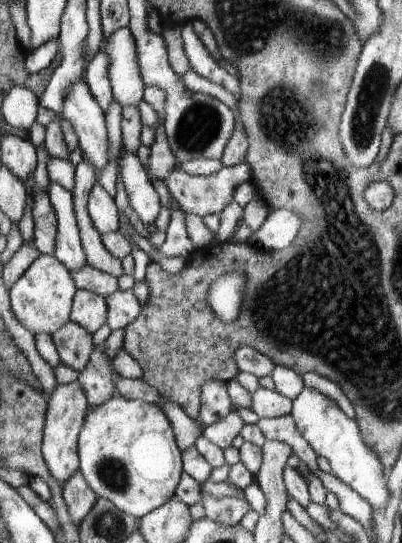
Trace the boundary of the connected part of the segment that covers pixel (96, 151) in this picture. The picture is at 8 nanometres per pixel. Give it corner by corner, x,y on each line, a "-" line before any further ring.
83,80
71,86
61,117
69,120
76,131
83,160
100,174
109,161
107,124
101,106
93,99

